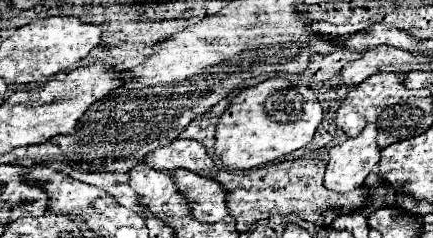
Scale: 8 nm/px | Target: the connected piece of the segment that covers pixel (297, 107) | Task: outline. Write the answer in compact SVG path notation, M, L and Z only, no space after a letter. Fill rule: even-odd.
M273 77L255 87L241 89L231 101L215 131L215 153L229 169L249 171L303 149L313 139L321 119L323 109L309 87Z

